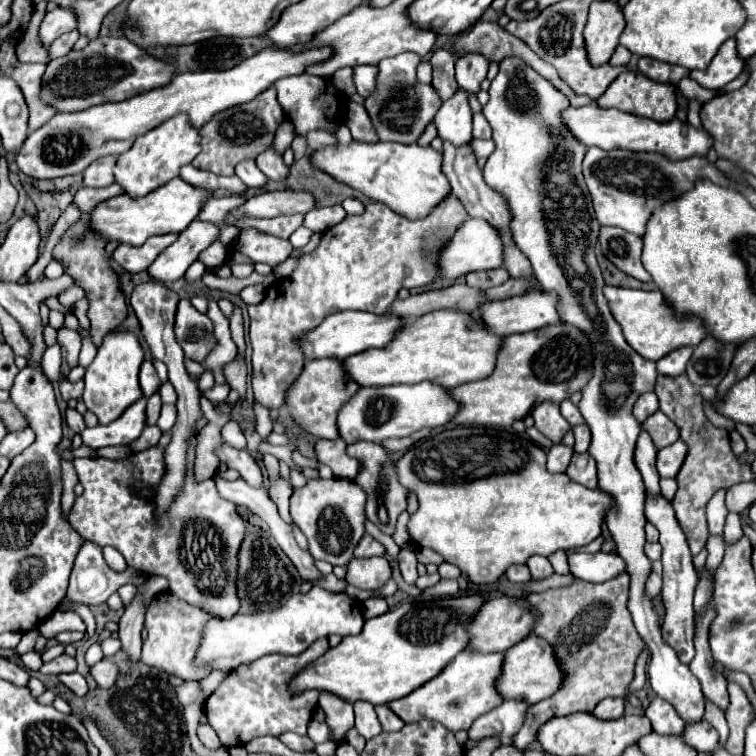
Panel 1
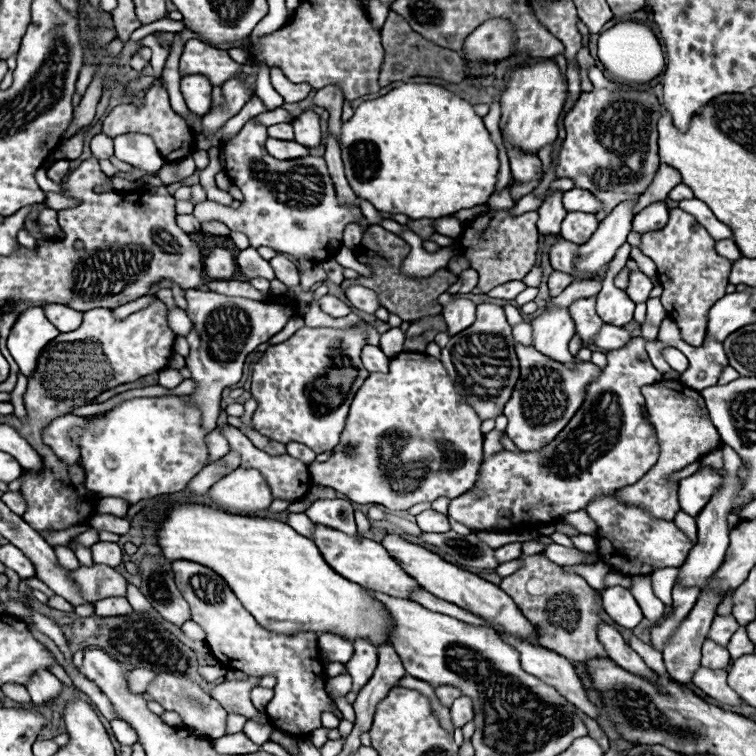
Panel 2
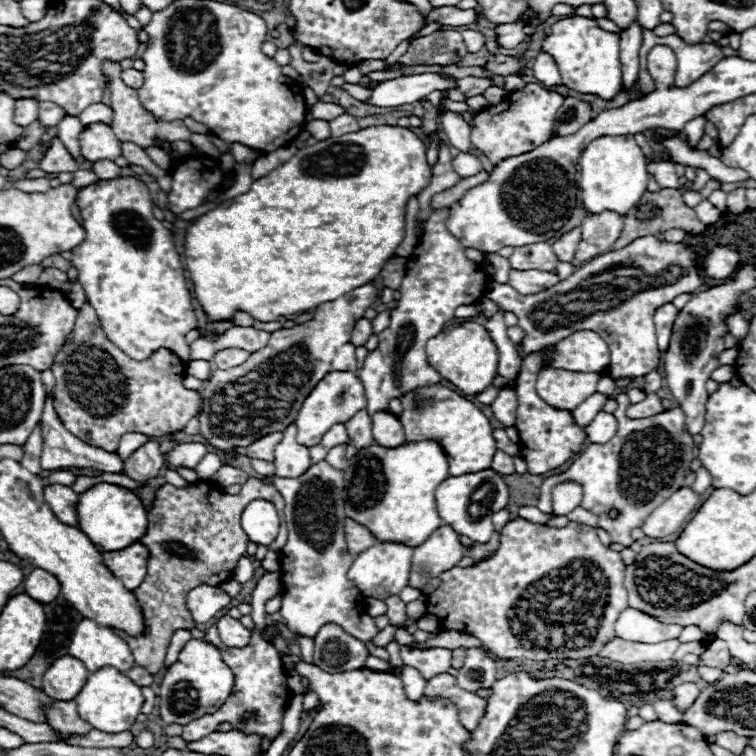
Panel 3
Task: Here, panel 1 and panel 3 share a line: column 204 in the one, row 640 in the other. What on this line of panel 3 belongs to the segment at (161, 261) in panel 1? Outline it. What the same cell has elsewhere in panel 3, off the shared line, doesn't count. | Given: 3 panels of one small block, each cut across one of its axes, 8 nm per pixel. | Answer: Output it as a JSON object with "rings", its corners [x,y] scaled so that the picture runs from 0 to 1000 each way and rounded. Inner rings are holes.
{"rings":[[[294,815],[286,823],[286,831],[291,836],[291,844],[296,849],[296,854],[325,854],[325,849],[331,847],[331,833],[320,828],[317,820],[304,817],[304,815]]]}

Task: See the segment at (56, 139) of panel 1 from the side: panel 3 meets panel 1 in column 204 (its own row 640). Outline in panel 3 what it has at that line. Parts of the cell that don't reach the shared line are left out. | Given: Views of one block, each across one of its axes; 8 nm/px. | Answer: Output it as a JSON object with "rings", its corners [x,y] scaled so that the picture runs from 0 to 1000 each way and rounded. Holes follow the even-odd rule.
{"rings":[[[108,820],[90,854],[90,865],[111,876],[114,886],[132,886],[138,881],[151,881],[159,889],[167,889],[177,881],[177,870],[167,849],[156,844],[146,831],[130,828],[122,820]]]}

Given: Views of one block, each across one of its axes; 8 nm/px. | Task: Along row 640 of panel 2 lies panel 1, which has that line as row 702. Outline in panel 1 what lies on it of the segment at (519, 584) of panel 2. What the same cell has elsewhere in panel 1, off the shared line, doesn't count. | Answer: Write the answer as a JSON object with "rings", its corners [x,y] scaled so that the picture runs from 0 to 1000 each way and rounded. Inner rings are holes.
{"rings":[[[828,757],[796,772],[780,772],[762,765],[754,775],[698,788],[698,799],[717,810],[704,839],[717,841],[730,852],[749,899],[733,921],[698,939],[693,960],[677,976],[677,987],[683,992],[696,992],[709,979],[709,966],[714,966],[714,960],[728,950],[759,942],[783,942],[788,931],[804,921],[833,918],[831,910],[839,899],[839,884],[847,862],[852,860],[852,847],[841,836],[828,804],[831,767]]]}

